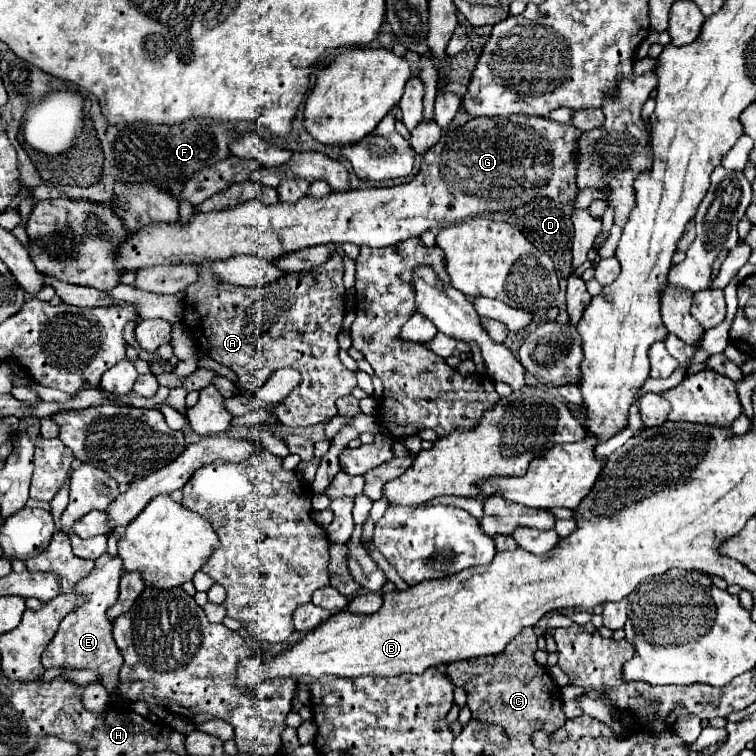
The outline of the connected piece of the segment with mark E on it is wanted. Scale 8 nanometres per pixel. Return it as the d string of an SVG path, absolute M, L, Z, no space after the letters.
M103 554L95 560L95 568L89 572L87 578L83 578L77 586L77 590L87 598L79 610L67 614L61 620L61 626L47 646L47 650L41 656L41 662L45 668L91 668L101 676L103 686L107 686L109 692L113 692L119 684L119 668L121 668L121 654L113 642L113 626L107 620L107 608L117 602L119 594L119 578L123 560L119 556Z

